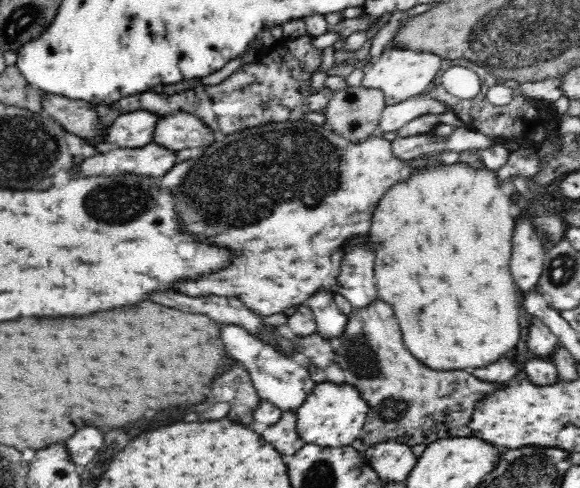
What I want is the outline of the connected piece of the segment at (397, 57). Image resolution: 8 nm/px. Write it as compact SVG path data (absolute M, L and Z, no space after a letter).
M389 43L382 50L378 60L372 60L372 66L370 66L370 70L365 71L361 86L380 89L384 93L385 103L388 106L400 104L400 102L404 102L404 100L412 98L416 94L422 94L428 88L428 84L438 74L438 68L442 66L442 60L443 58L433 52L410 50Z

